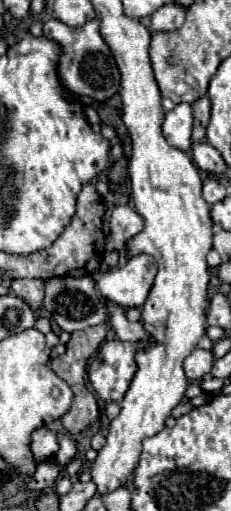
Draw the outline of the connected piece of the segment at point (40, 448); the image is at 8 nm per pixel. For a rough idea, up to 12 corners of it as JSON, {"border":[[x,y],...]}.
{"border":[[47,426],[31,436],[33,456],[43,462],[59,450],[57,434]]}

